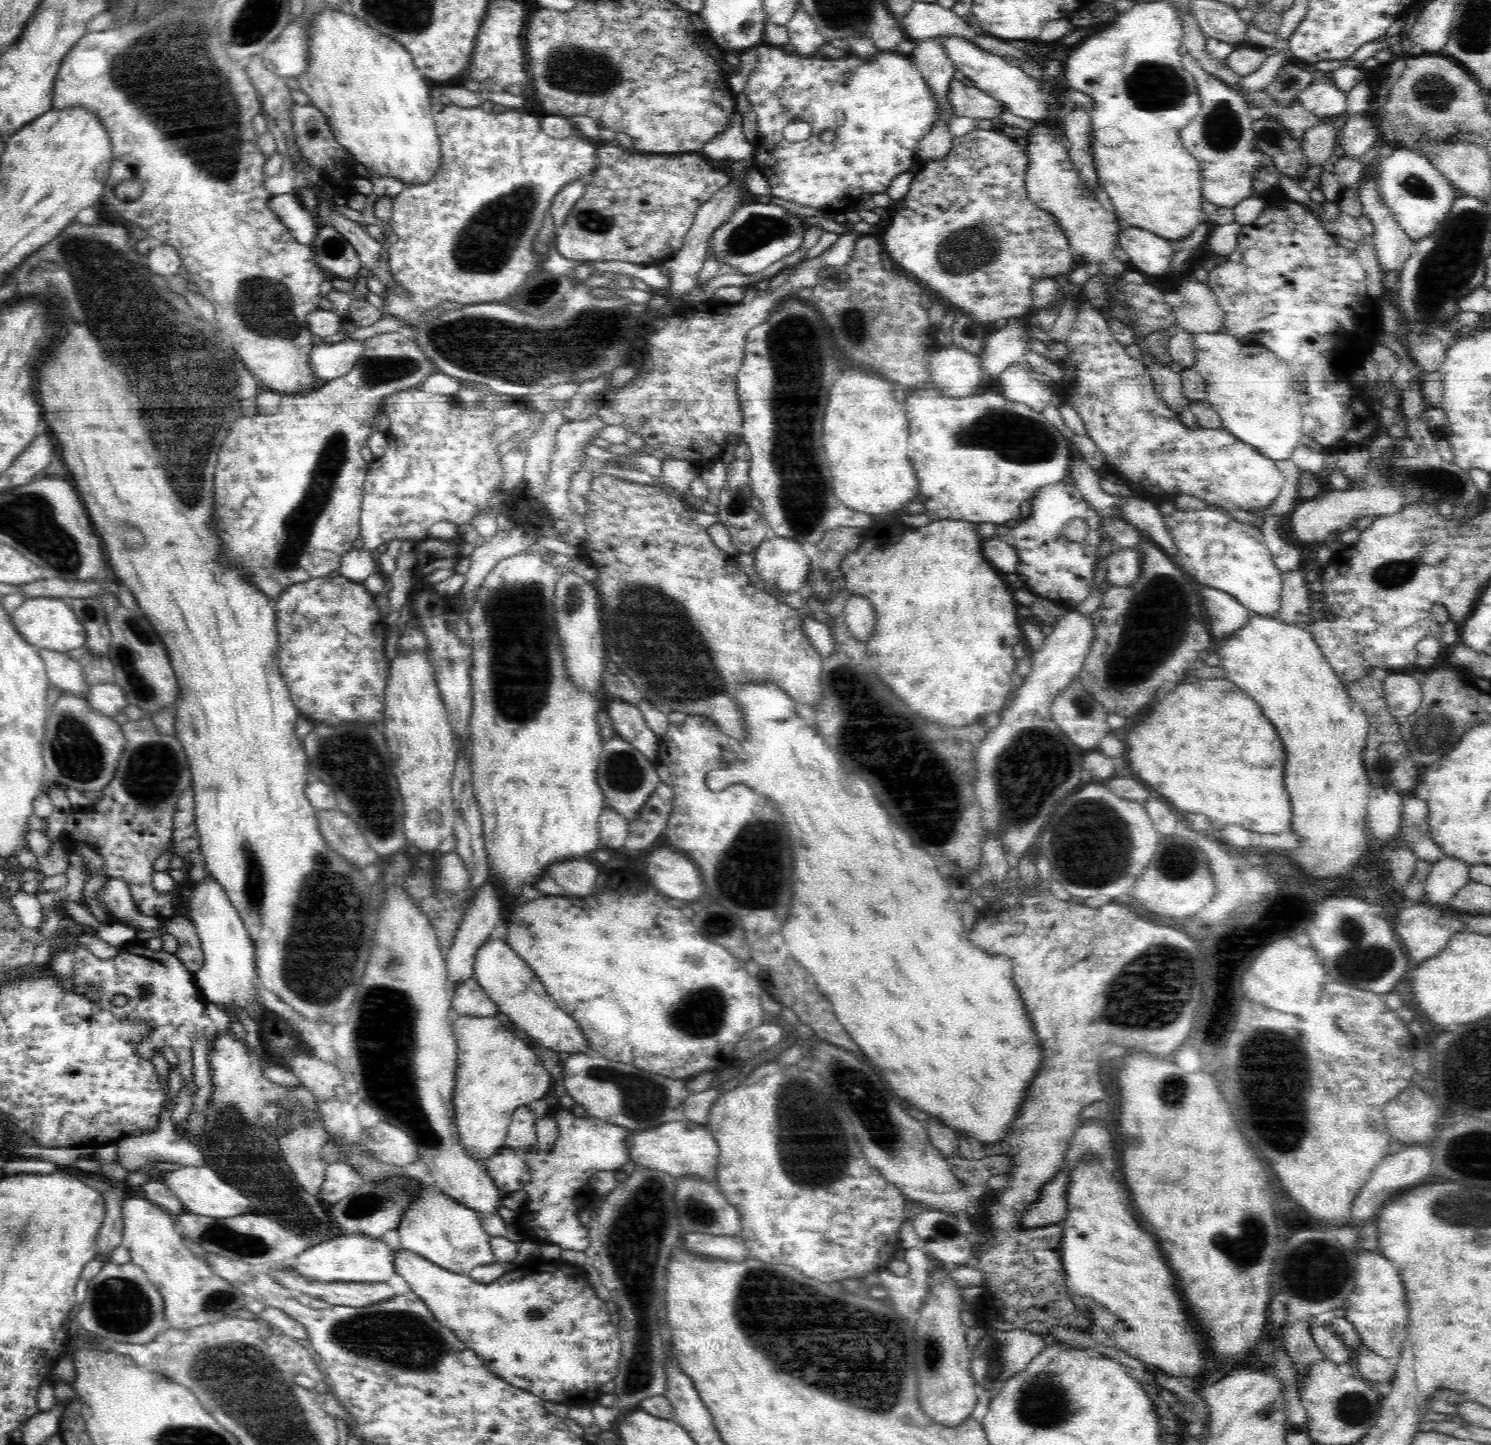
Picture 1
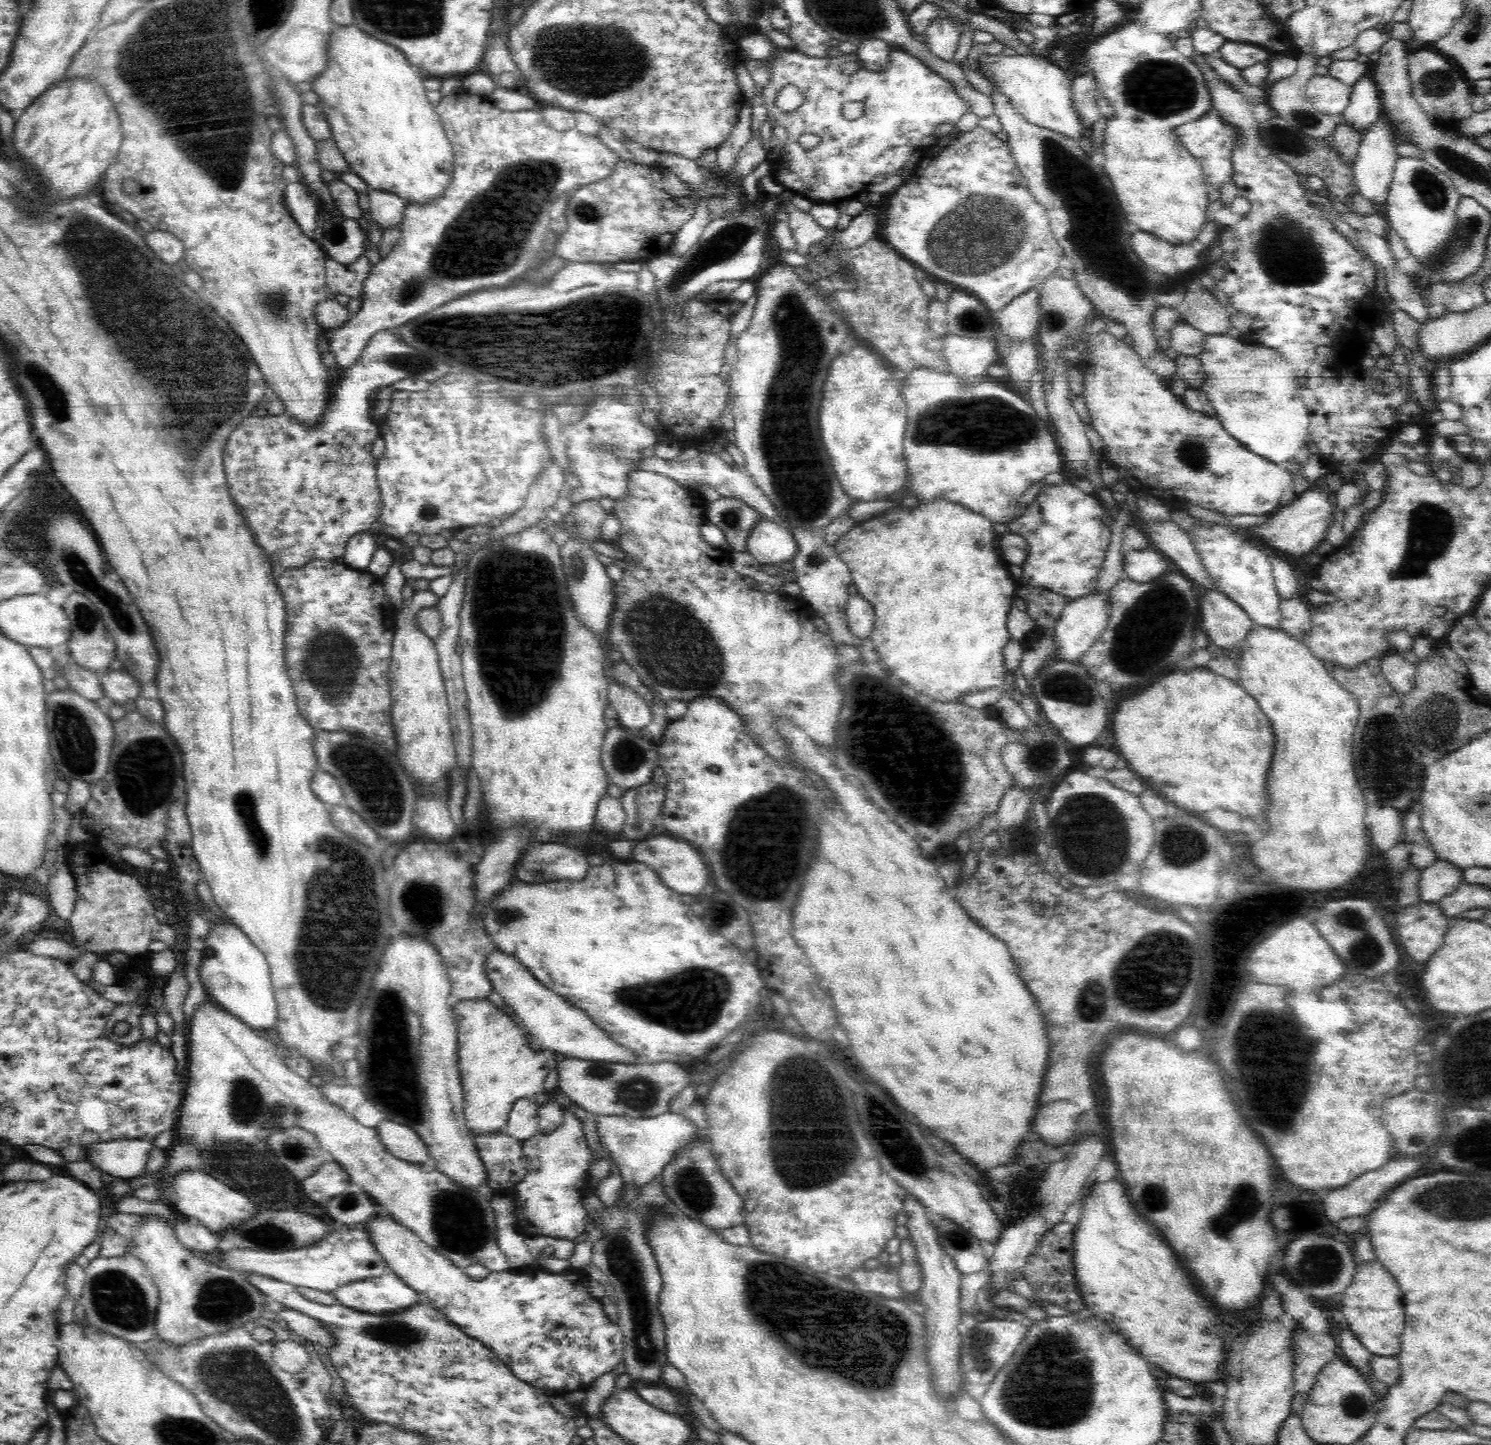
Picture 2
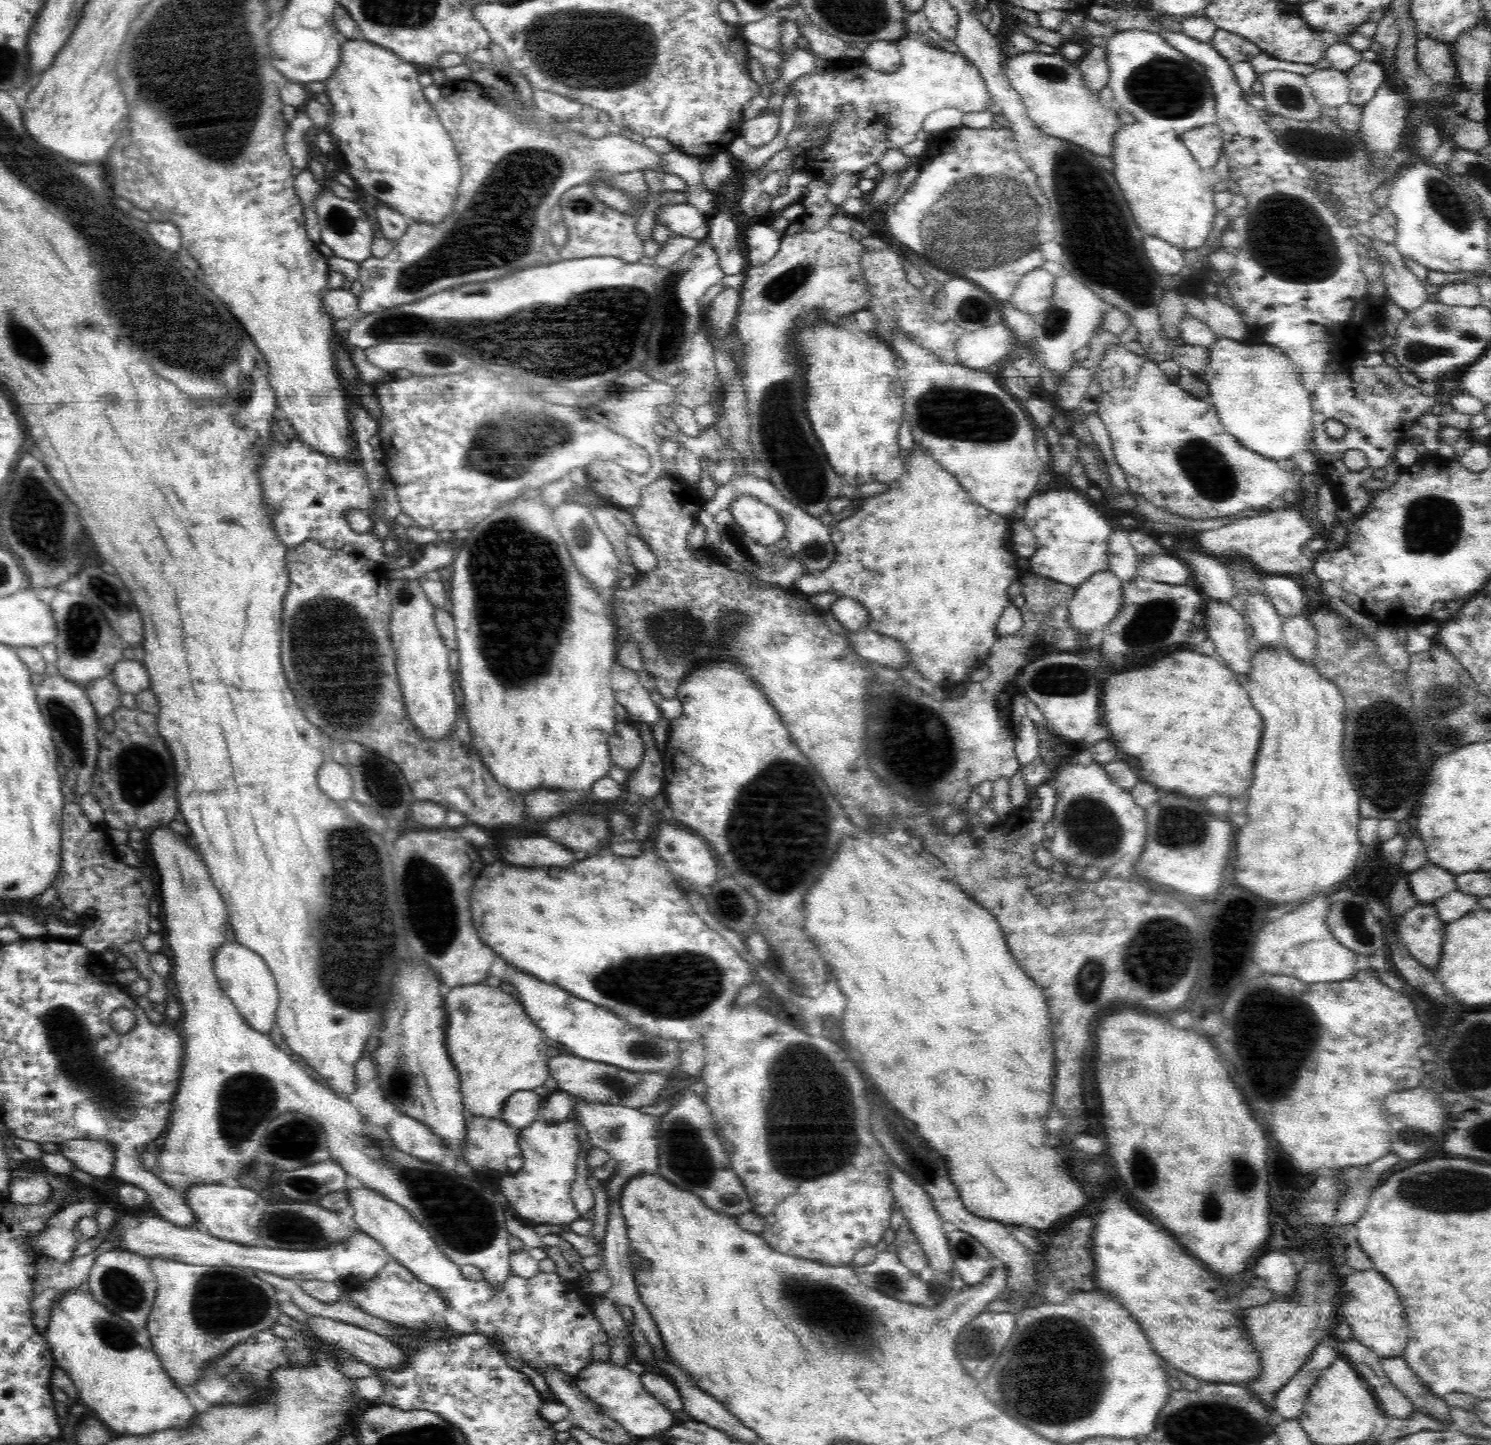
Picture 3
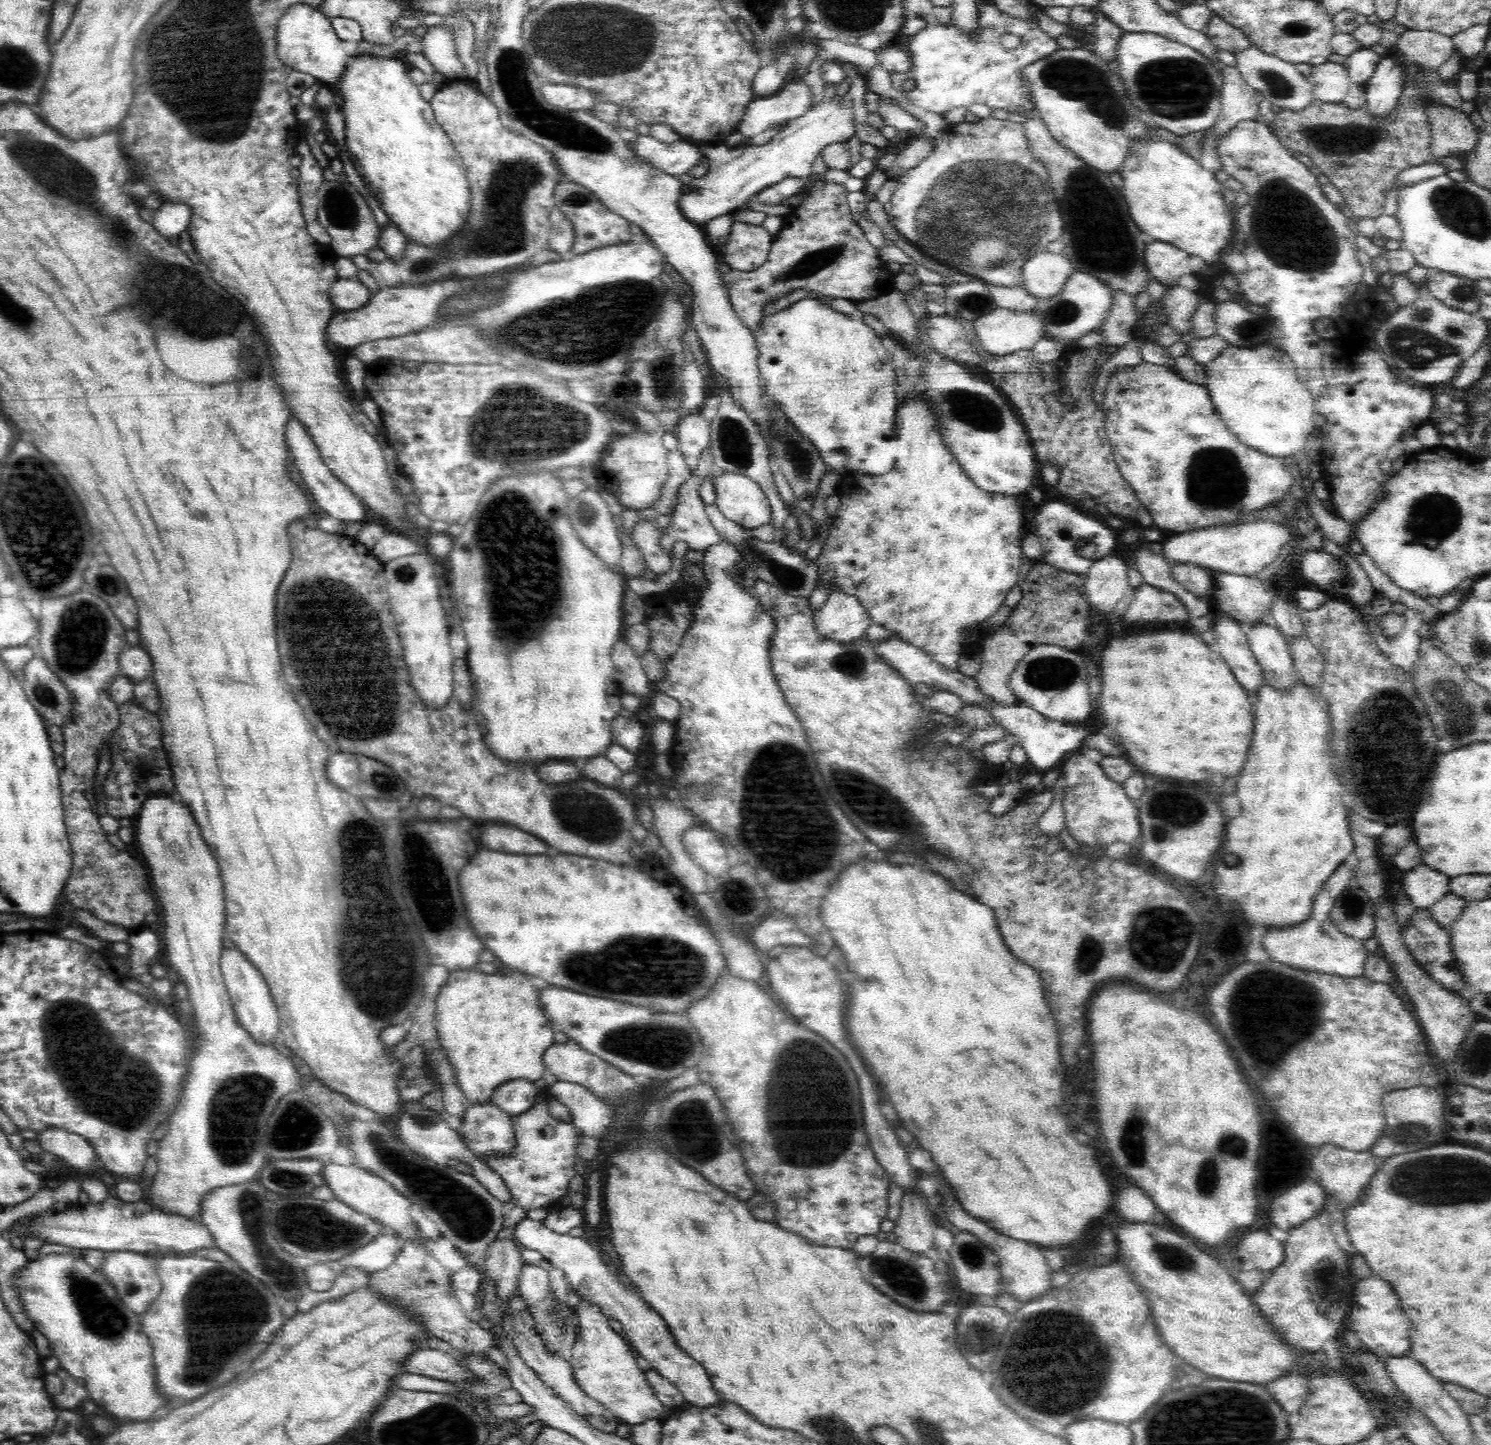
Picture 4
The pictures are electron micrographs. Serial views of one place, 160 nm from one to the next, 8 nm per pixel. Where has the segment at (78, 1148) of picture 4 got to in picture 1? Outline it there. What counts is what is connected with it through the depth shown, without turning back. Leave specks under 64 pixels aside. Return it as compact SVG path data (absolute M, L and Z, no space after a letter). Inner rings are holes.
M163 1115L159 1120L159 1127L154 1132L144 1132L135 1134L134 1138L128 1140L119 1140L117 1144L117 1161L126 1170L136 1170L144 1167L146 1162L174 1162L174 1164L160 1164L160 1166L175 1167L175 1166L201 1166L204 1162L202 1152L198 1150L198 1146L194 1146L190 1140L184 1140L178 1136L178 1130L172 1128L174 1126L169 1115Z

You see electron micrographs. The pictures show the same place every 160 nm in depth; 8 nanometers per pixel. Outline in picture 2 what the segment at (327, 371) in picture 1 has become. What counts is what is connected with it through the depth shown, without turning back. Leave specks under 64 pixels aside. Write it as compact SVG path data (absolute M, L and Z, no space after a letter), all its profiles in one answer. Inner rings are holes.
M463 89L442 97L435 109L454 151L452 182L436 200L407 203L399 224L400 240L387 252L387 258L372 266L364 282L360 311L326 336L329 352L336 359L336 371L356 365L367 342L378 332L405 326L452 299L460 299L476 290L500 288L514 282L528 270L524 268L526 262L538 260L537 253L543 249L543 241L550 231L551 203L579 186L606 178L620 160L597 135L584 134L576 128L558 131L544 120L538 109L500 110L485 97Z

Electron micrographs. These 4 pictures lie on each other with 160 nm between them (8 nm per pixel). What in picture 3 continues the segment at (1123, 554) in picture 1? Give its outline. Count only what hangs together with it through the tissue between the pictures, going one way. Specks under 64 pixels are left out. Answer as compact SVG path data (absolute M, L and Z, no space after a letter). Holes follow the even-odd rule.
M1169 555L1139 557L1137 573L1139 578L1148 581L1194 586L1192 573L1183 561L1178 560L1178 557Z

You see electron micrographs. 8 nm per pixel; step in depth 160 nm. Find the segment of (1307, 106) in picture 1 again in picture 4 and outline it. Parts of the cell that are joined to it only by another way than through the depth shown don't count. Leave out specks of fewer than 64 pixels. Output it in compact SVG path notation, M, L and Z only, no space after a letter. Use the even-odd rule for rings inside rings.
M1326 61L1324 64L1314 65L1307 75L1308 82L1312 84L1313 96L1324 103L1340 103L1349 91L1351 80L1344 64Z

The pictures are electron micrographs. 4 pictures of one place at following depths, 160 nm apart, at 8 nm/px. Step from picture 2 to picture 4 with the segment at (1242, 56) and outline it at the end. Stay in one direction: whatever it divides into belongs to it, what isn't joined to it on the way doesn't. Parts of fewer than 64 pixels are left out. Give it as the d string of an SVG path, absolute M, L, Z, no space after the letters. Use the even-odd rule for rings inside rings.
M1212 14L1204 32L1217 50L1227 50L1233 53L1242 52L1253 45L1239 28L1232 26L1215 14Z

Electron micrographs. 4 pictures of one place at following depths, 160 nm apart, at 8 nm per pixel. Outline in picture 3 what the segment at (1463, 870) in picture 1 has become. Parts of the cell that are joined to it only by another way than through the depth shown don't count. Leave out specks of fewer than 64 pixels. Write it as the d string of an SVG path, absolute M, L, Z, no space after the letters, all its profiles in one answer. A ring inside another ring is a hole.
M1430 862L1412 871L1408 880L1418 904L1432 904L1441 896L1457 890L1456 876Z

